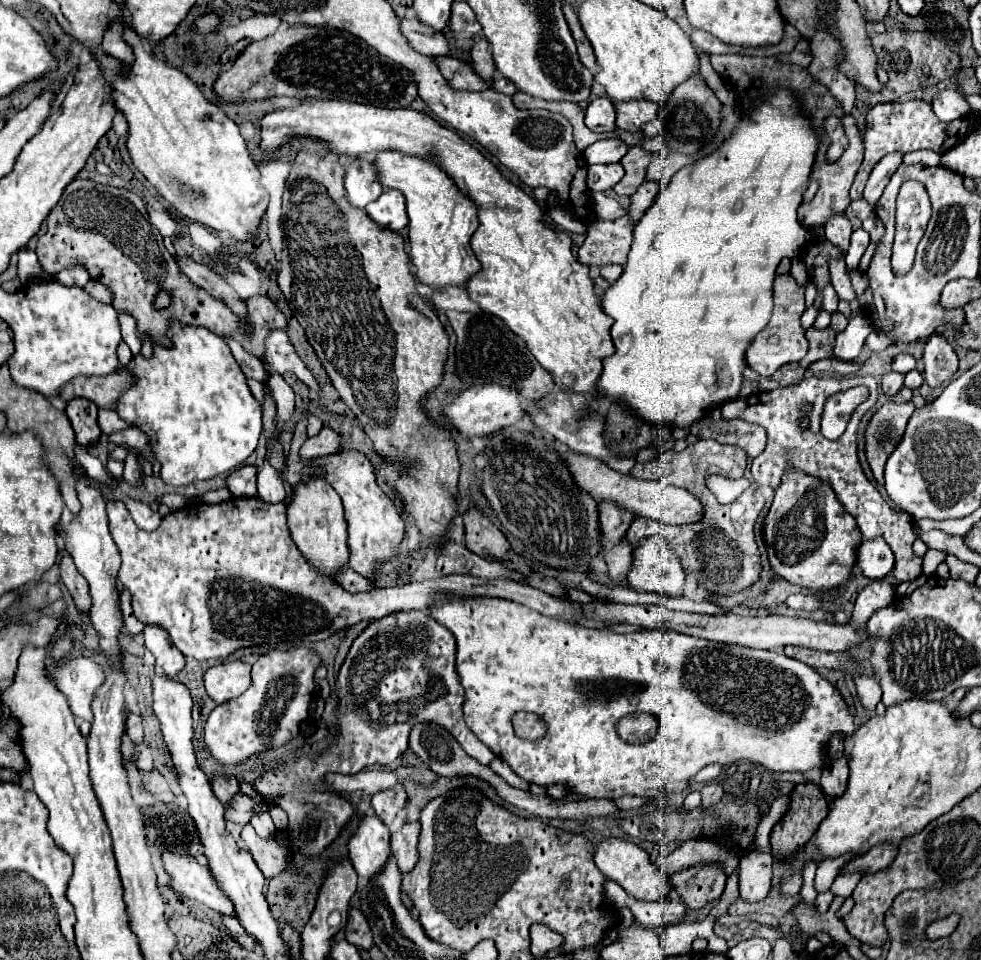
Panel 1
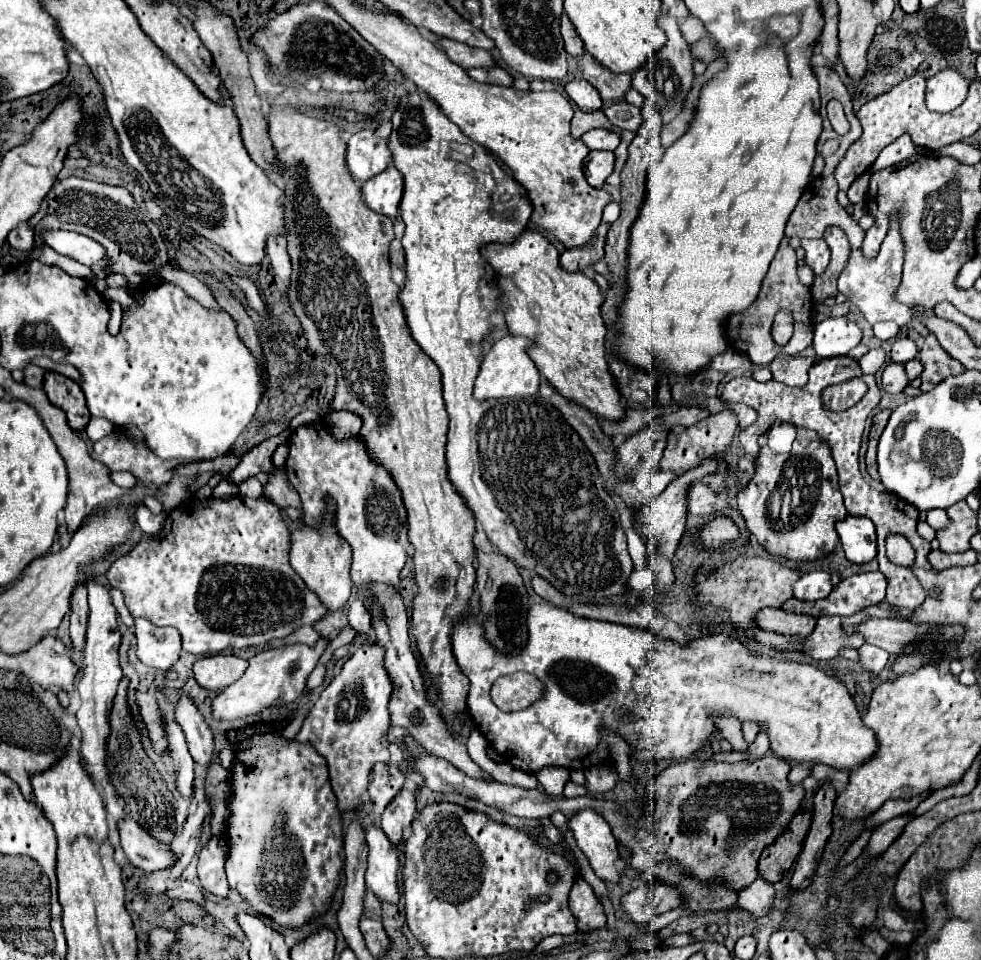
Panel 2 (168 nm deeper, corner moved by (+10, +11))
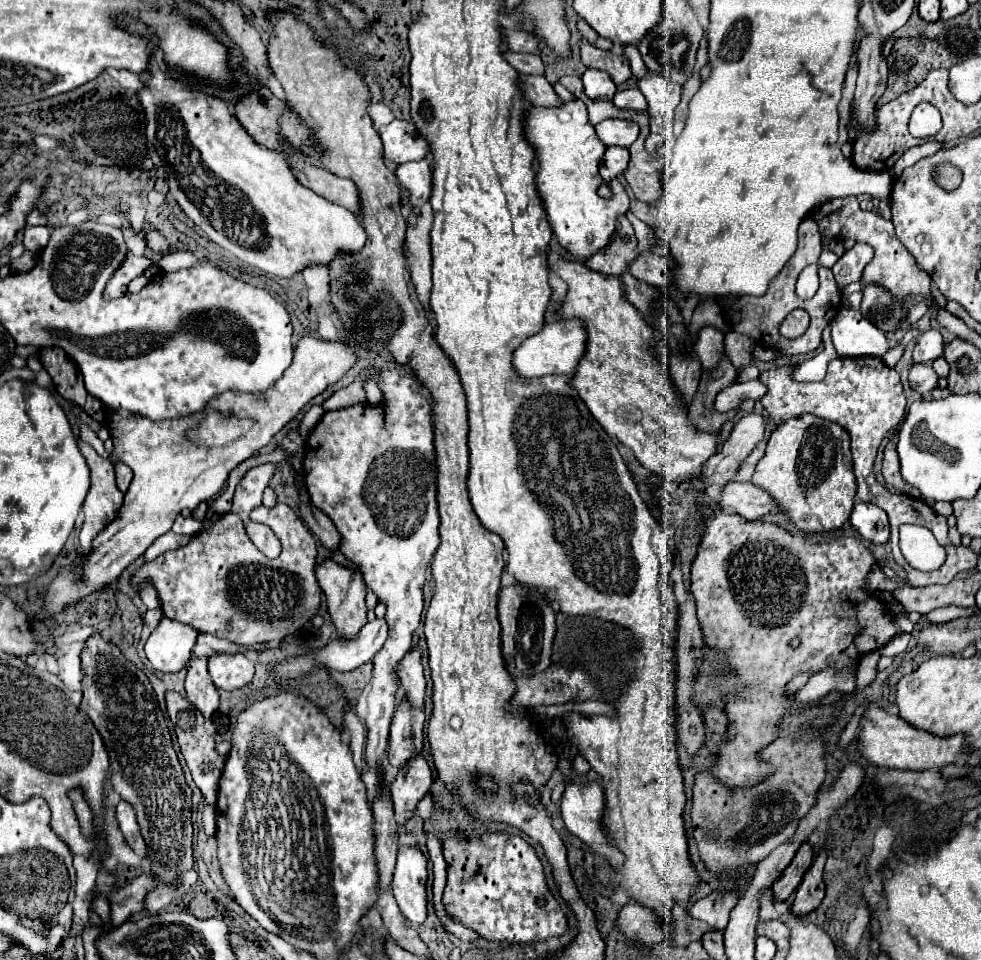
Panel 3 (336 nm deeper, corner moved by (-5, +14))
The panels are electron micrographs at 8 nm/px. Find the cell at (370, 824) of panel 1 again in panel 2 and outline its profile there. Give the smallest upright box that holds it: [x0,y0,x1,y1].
[365,827,399,903]

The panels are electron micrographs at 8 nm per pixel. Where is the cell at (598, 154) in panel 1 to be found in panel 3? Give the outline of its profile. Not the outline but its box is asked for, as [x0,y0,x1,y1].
[596,120,638,148]

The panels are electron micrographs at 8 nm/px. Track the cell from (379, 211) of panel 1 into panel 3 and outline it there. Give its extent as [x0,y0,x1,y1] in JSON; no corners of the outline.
[396,160,432,208]

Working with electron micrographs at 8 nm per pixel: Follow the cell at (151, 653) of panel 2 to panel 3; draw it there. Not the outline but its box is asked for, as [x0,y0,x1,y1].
[146,616,198,672]

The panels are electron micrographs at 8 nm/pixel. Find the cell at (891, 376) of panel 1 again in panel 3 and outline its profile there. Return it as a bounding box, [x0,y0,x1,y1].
[908,362,938,394]

